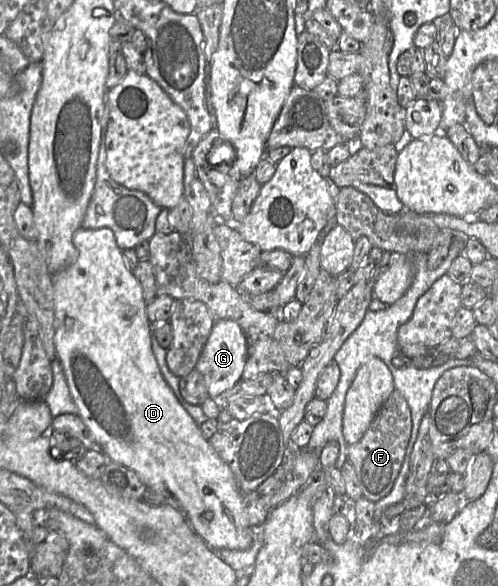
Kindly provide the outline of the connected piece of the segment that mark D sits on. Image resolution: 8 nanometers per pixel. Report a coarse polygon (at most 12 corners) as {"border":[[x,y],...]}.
{"border":[[109,228],[51,275],[54,344],[108,460],[213,550],[253,541],[165,381]]}

